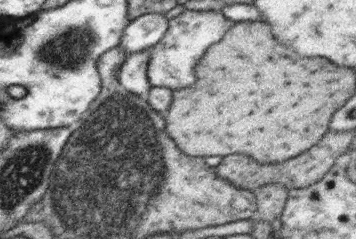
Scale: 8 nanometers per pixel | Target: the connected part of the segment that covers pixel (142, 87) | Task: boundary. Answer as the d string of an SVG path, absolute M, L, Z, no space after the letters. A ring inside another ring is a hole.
M147 48L140 53L132 53L126 57L117 74L120 83L119 90L137 95L141 99L148 99L152 86L145 74L145 66L150 59L150 50L151 48Z

